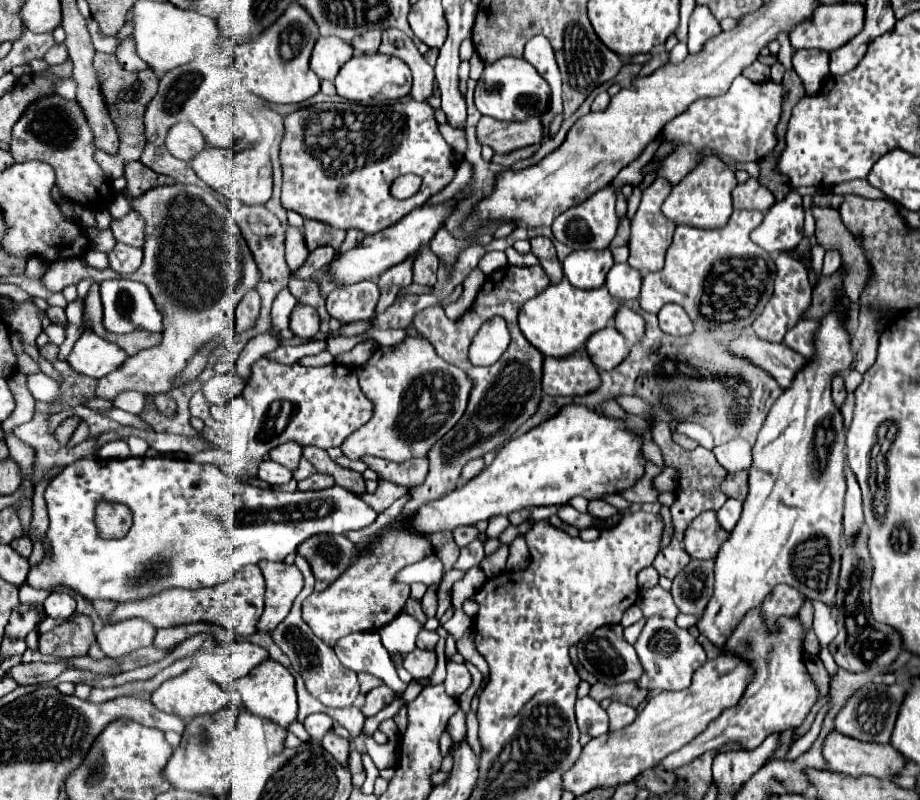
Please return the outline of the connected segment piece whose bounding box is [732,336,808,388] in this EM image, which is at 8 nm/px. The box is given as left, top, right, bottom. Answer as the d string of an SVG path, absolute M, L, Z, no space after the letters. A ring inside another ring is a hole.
M740 336L736 342L732 342L732 350L750 358L756 366L772 374L782 388L788 388L796 374L808 364L808 360L792 348L784 344L772 344L756 336Z

